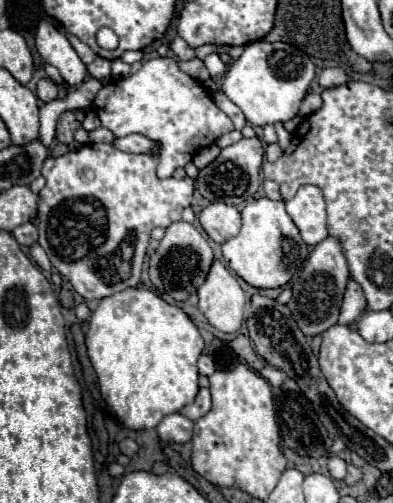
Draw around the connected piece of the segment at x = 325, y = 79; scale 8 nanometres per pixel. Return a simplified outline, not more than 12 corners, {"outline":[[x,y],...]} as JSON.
{"outline":[[327,67],[319,75],[321,87],[349,83],[343,67]]}

